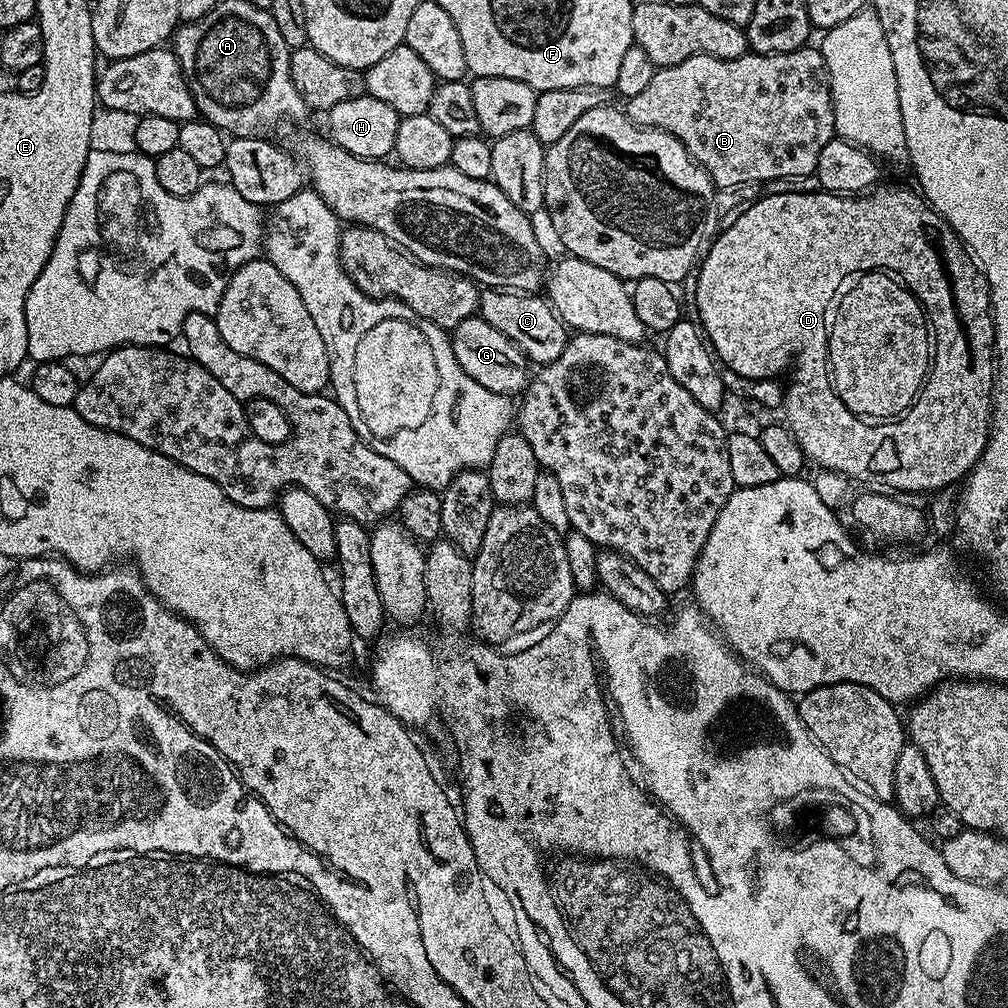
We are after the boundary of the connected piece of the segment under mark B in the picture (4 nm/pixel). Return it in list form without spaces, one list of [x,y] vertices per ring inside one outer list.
[[[805,46],[795,48],[793,52],[769,52],[767,54],[745,54],[738,58],[723,60],[713,56],[695,56],[686,58],[686,62],[678,62],[674,66],[657,68],[654,78],[650,78],[650,86],[646,86],[639,94],[627,97],[626,111],[628,116],[638,126],[643,128],[657,128],[663,132],[674,134],[682,146],[695,158],[697,164],[701,164],[706,174],[716,185],[717,189],[740,188],[743,184],[760,184],[763,180],[787,181],[790,176],[811,176],[818,166],[818,154],[836,136],[836,123],[834,122],[834,102],[832,91],[828,81],[828,67],[819,47]]]

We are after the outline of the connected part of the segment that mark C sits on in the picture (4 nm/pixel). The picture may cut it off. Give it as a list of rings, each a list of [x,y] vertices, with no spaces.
[[[484,288],[480,293],[478,314],[483,320],[490,322],[490,326],[494,326],[494,330],[502,330],[502,334],[506,334],[506,338],[510,338],[510,342],[514,342],[514,346],[518,346],[520,351],[536,366],[554,362],[554,358],[558,358],[562,354],[562,350],[566,350],[570,339],[570,332],[564,321],[557,316],[551,304],[540,294],[513,292],[502,288]]]

